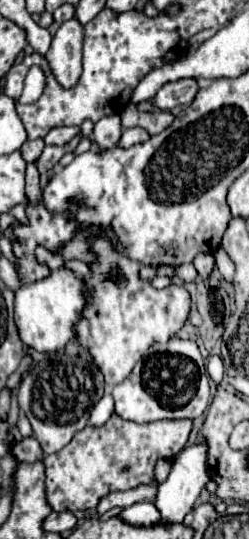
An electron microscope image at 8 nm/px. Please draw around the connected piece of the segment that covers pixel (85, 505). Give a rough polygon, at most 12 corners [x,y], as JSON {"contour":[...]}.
{"contour":[[111,415],[43,459],[53,511],[151,483],[191,419]]}

